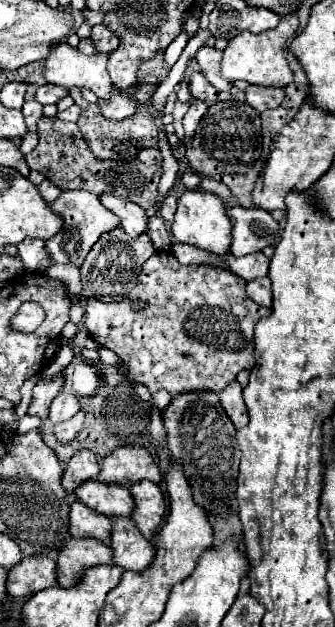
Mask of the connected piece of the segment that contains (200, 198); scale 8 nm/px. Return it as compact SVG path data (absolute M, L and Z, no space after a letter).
M184 191L178 199L176 219L172 223L172 235L178 243L188 243L198 249L226 255L232 245L232 223L226 215L226 205L218 195L206 193L206 191Z

